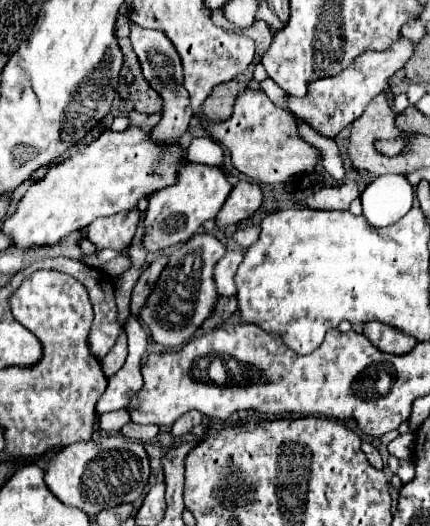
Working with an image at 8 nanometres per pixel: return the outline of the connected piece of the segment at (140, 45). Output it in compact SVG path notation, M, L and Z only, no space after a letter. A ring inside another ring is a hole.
M131 23L131 33L129 33L131 45L139 57L141 69L149 85L163 97L163 119L161 123L151 131L151 137L159 143L177 143L179 137L187 131L189 121L193 117L193 111L189 107L189 93L183 87L183 69L181 69L181 59L173 47L173 43L163 35L161 31L155 29L145 29L137 23Z

